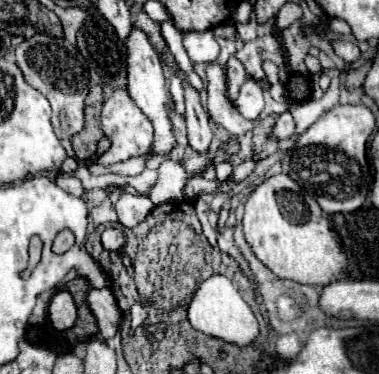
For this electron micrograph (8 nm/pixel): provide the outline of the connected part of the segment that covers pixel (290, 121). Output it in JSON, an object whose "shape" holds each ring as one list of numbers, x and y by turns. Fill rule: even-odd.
{"shape":[[286,111,286,113,282,113,280,117,278,117,278,121,274,123,274,127,272,127,272,131,274,131,274,137,276,139,288,139,292,133,294,133,294,117,292,117,292,113,290,111]]}

